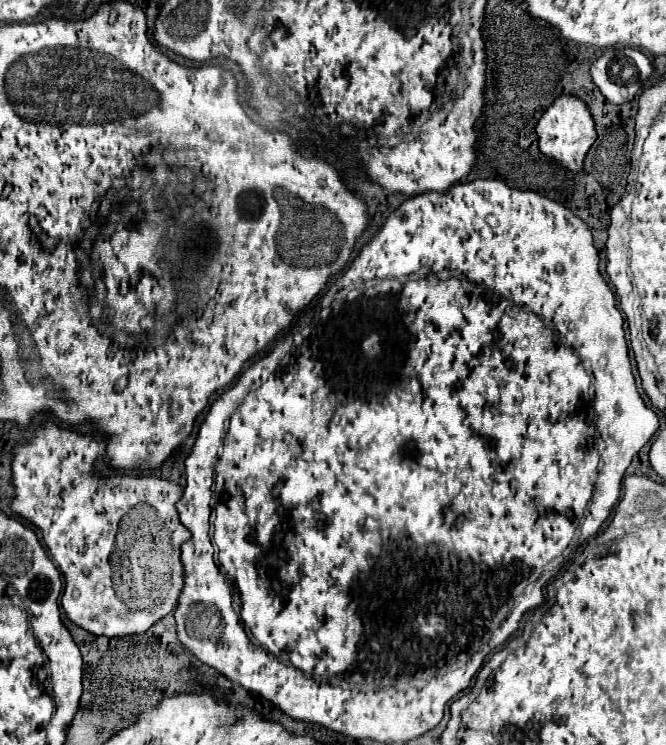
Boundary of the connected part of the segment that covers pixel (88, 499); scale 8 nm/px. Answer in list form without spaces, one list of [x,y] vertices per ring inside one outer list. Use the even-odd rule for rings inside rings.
[[[45,423],[29,445],[13,450],[13,483],[17,497],[11,509],[41,529],[43,543],[63,573],[65,587],[61,607],[67,617],[93,635],[123,637],[145,633],[155,621],[175,609],[183,583],[179,547],[191,533],[179,523],[175,509],[175,503],[183,495],[179,485],[157,477],[137,475],[93,477],[89,473],[89,461],[95,461],[101,453],[103,447],[97,445],[95,439],[79,437],[73,431],[69,433],[53,423]],[[113,561],[123,561],[123,569],[119,571]]]

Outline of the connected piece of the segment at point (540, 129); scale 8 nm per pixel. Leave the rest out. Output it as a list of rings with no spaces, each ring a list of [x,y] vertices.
[[[561,95],[559,101],[555,101],[551,109],[547,109],[547,113],[537,123],[537,135],[539,135],[539,149],[547,157],[559,161],[571,173],[583,173],[585,155],[597,139],[597,133],[593,129],[593,119],[591,119],[587,105],[581,99],[569,97],[569,95]]]

